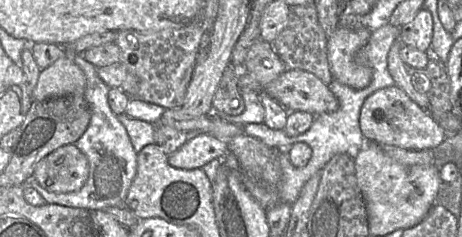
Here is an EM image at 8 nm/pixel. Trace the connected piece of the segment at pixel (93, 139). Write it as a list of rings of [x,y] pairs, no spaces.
[[[69,52],[71,58],[86,76],[84,97],[91,112],[90,123],[74,145],[86,156],[89,164],[89,175],[84,186],[78,191],[69,193],[50,192],[42,188],[31,178],[31,185],[46,203],[66,207],[81,208],[88,211],[104,210],[107,207],[126,208],[126,197],[137,171],[137,155],[123,124],[113,113],[108,103],[109,86],[98,76],[96,67],[79,53]]]

